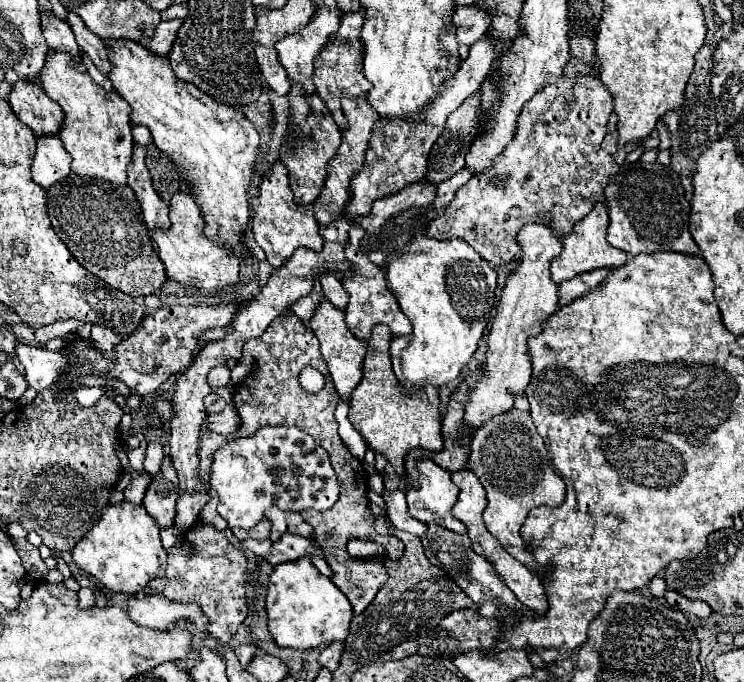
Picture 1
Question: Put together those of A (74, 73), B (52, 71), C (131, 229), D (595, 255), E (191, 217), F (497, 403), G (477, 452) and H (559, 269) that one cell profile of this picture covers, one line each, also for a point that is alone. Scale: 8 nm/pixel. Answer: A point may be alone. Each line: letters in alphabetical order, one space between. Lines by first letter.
A B
C
D H
E
F
G

